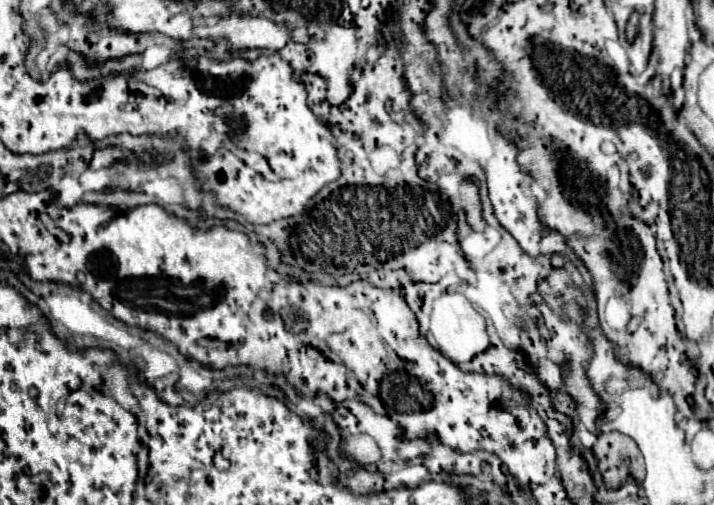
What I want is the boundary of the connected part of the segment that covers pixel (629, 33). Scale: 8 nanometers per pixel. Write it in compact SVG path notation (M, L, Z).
M636 10L636 12L630 14L628 24L626 24L626 40L628 42L634 42L638 38L638 34L642 32L642 26L640 26L642 16L644 16L644 10Z

